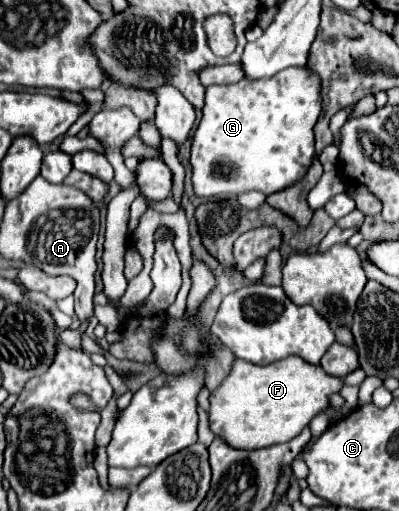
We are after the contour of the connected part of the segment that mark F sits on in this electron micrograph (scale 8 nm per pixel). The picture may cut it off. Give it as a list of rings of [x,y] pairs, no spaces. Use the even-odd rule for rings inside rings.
[[[288,356],[280,362],[268,364],[268,366],[254,366],[252,362],[244,362],[236,358],[232,362],[232,372],[222,380],[222,384],[212,392],[210,396],[210,410],[208,410],[208,422],[210,430],[224,438],[226,444],[232,444],[232,448],[240,450],[258,450],[268,448],[280,442],[292,440],[308,422],[328,406],[328,396],[338,392],[342,388],[342,380],[326,374],[320,366],[308,364],[300,356]]]

